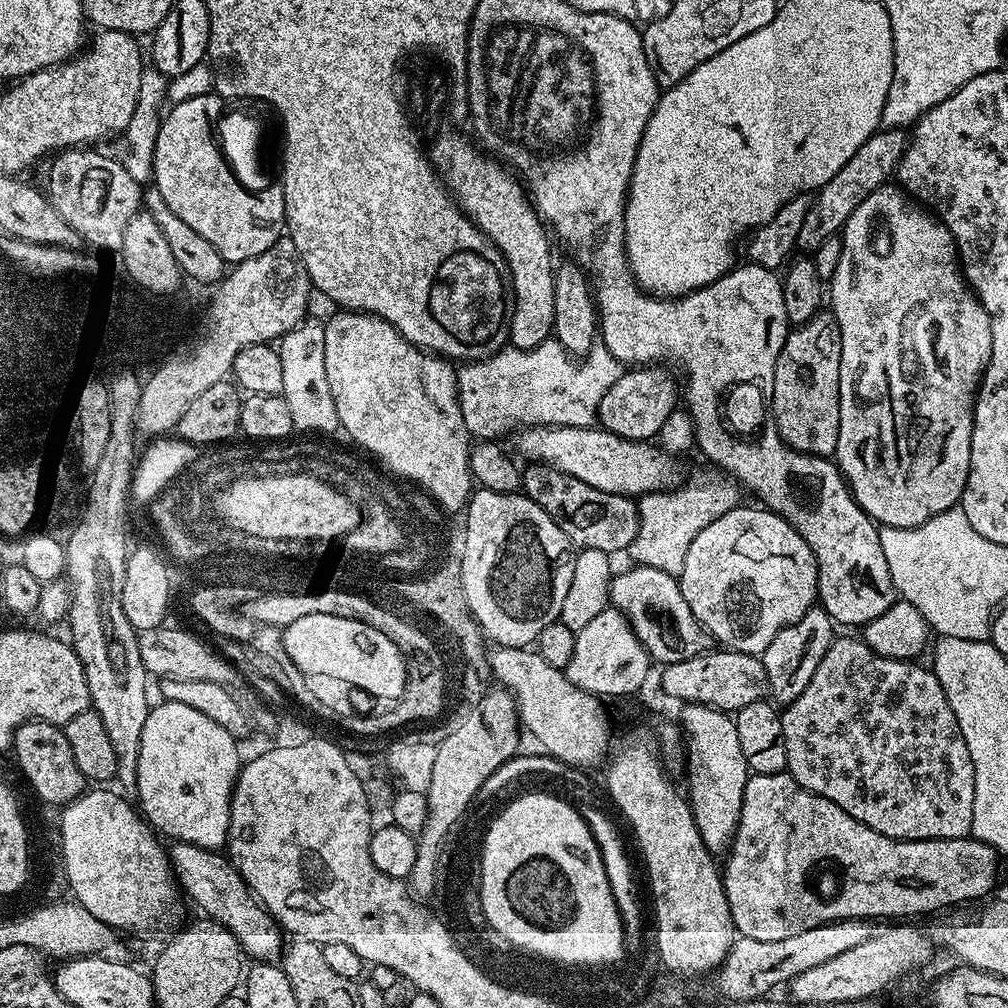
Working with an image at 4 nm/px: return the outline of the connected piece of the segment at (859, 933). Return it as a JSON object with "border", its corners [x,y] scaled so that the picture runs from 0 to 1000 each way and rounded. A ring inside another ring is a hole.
{"border":[[[864,912],[859,913],[826,913],[823,917],[813,917],[811,921],[796,923],[784,931],[772,931],[772,935],[752,935],[752,931],[734,929],[722,944],[713,960],[710,961],[709,987],[715,993],[724,992],[753,992],[761,989],[765,980],[781,977],[796,962],[804,962],[808,958],[815,958],[815,954],[823,954],[823,950],[831,950],[831,946],[839,942],[847,942],[847,938],[855,938],[855,935],[863,935],[869,929],[870,918]]]}

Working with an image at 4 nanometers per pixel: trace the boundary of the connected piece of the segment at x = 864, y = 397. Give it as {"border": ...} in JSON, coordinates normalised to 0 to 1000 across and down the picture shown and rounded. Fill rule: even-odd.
{"border":[[[882,181],[867,188],[841,214],[831,234],[834,256],[823,277],[823,309],[833,328],[833,418],[827,459],[845,485],[851,502],[870,521],[878,524],[906,524],[938,506],[949,503],[956,491],[962,470],[962,438],[964,438],[964,410],[968,404],[968,390],[976,375],[976,368],[984,350],[982,315],[968,291],[960,284],[952,264],[948,241],[942,228],[922,207],[914,204],[896,187]]]}

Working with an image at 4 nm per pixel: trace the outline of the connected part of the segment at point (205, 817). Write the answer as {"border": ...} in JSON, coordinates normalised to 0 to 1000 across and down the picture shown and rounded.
{"border":[[[163,694],[159,696],[156,702],[155,699],[148,701],[145,720],[141,720],[141,744],[137,748],[137,772],[135,773],[133,789],[139,793],[137,802],[143,813],[151,818],[160,830],[166,831],[168,829],[168,834],[171,835],[191,837],[192,839],[200,839],[211,843],[221,842],[225,838],[226,824],[230,818],[230,784],[234,780],[234,773],[238,770],[240,761],[238,742],[234,738],[237,738],[235,731],[229,730],[223,722],[216,720],[216,716],[204,712],[204,708],[200,708],[200,704],[192,704],[192,700],[185,700],[181,696],[173,696],[172,694]]]}

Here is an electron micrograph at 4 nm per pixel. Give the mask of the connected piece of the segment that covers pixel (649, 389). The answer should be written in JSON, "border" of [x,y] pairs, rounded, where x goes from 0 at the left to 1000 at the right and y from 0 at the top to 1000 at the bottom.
{"border":[[[631,363],[616,368],[613,379],[597,391],[597,399],[591,405],[594,424],[622,437],[643,438],[654,434],[657,419],[661,419],[661,415],[665,415],[665,411],[673,405],[671,377],[662,367],[659,363]]]}

